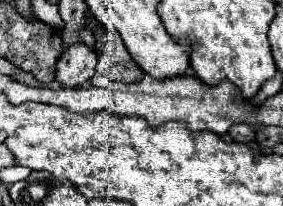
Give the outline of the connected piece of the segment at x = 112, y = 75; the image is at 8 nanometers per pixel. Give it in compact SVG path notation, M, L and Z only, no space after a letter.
M108 30L102 34L102 44L98 44L98 64L92 76L94 86L106 86L108 82L136 82L142 78L142 70L128 54L120 34Z

